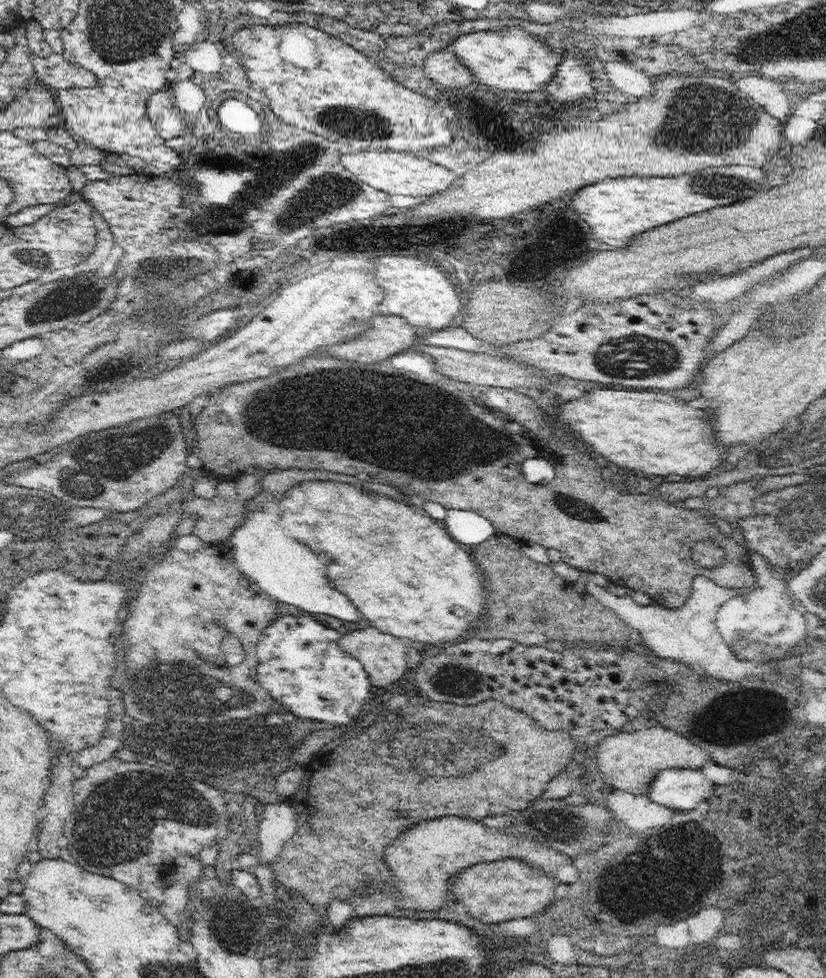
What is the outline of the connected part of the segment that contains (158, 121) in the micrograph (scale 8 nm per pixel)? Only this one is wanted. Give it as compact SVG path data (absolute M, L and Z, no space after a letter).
M167 87L153 92L145 104L146 117L166 147L170 146L168 140L184 134L184 122L180 118L180 110L172 101L172 96L173 90Z

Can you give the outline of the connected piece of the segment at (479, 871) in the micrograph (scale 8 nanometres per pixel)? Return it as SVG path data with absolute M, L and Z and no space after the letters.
M508 858L500 862L476 864L454 880L454 892L458 894L463 908L477 920L489 926L499 926L514 918L533 916L536 912L552 908L556 888L560 881L540 867L532 866L532 862Z

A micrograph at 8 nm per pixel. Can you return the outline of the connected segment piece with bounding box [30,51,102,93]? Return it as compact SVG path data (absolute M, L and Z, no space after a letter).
M54 51L45 57L32 54L30 59L37 77L55 93L59 90L96 88L102 81L92 70L66 60L63 54Z

